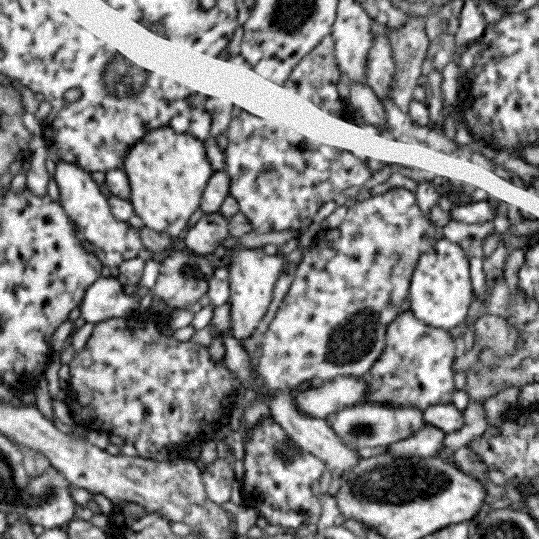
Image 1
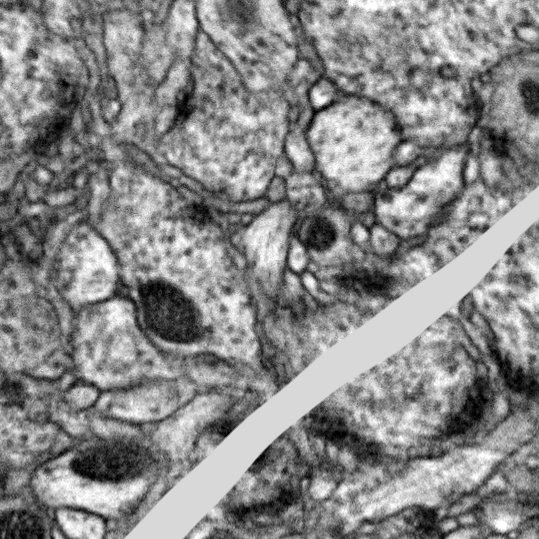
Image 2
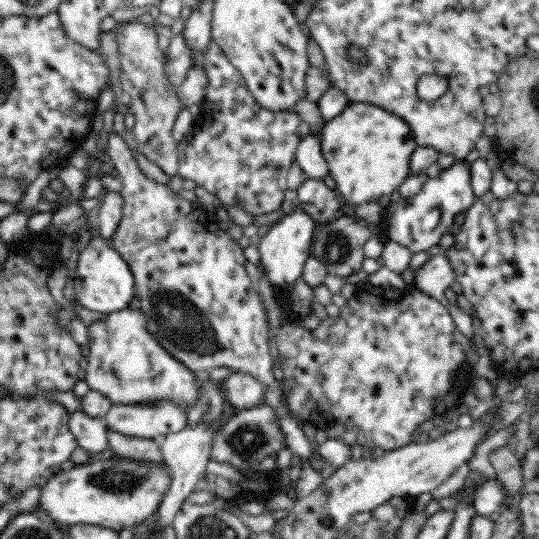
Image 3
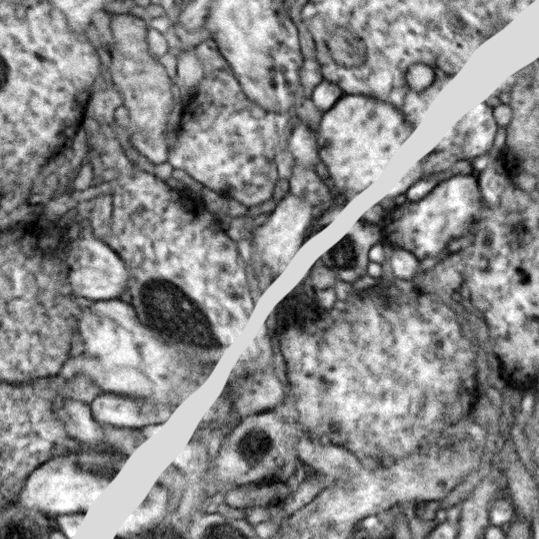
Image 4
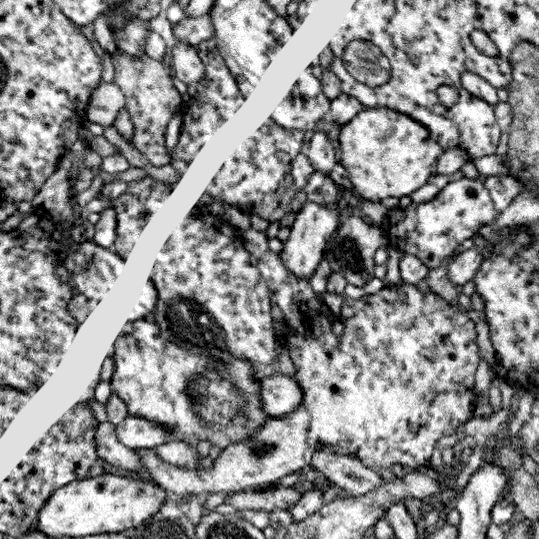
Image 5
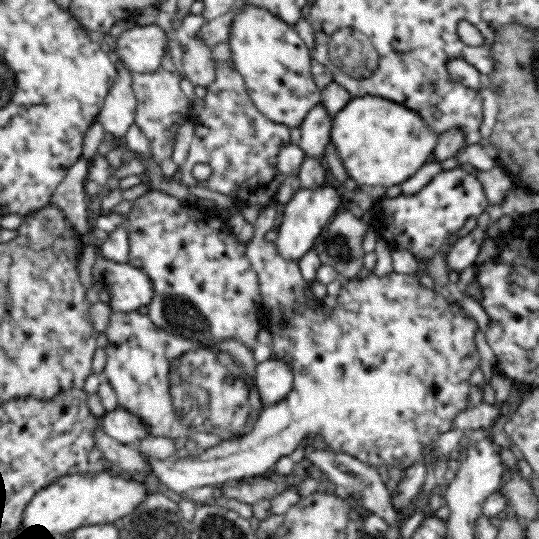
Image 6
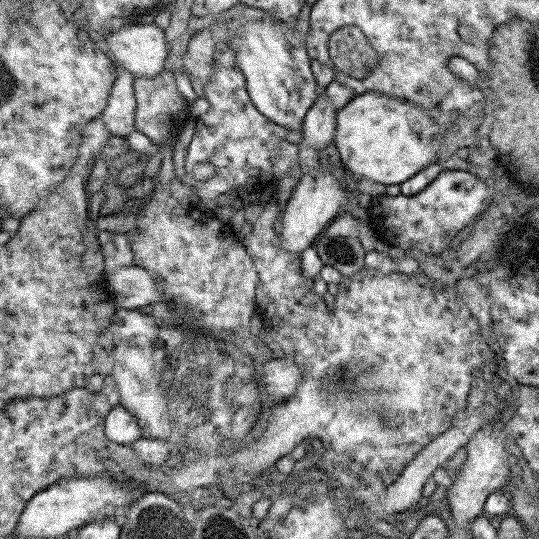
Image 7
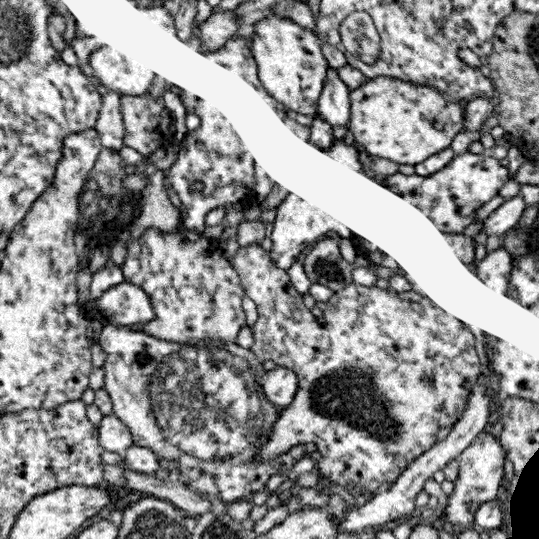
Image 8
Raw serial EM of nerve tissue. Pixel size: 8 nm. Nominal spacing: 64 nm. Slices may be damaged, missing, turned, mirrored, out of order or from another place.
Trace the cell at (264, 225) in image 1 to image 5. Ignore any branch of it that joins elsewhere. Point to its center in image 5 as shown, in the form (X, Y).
(245, 158)

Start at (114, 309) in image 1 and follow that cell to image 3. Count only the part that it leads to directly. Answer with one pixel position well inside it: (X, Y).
(437, 274)

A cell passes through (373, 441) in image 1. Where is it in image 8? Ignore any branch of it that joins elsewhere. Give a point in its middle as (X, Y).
(115, 438)

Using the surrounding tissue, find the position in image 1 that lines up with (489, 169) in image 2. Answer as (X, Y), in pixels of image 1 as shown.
(36, 189)

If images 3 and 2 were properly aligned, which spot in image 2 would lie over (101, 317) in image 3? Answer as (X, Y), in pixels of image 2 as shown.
(91, 307)

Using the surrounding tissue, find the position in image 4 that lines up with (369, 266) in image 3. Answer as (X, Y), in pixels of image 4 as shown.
(374, 271)

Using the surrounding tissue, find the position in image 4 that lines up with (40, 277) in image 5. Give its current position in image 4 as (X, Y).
(38, 273)

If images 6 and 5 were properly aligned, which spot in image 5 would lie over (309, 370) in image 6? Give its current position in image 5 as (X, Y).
(326, 382)

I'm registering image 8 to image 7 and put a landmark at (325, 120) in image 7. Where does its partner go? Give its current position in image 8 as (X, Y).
(337, 104)

